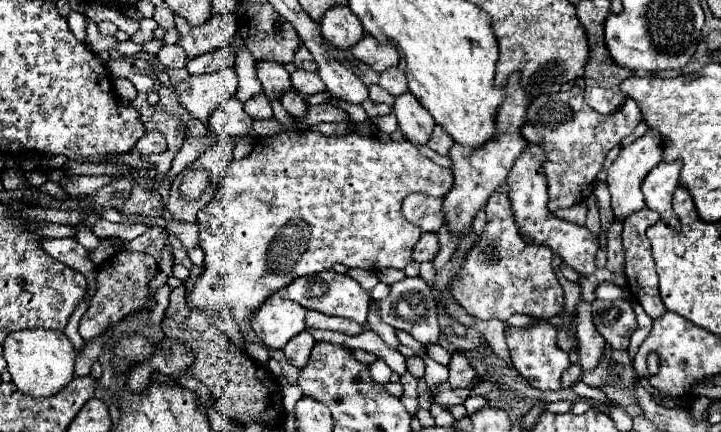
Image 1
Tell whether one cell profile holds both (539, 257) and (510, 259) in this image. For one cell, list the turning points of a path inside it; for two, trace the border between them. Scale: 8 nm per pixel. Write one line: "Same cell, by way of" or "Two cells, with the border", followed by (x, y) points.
Same cell, by way of (532, 259)

